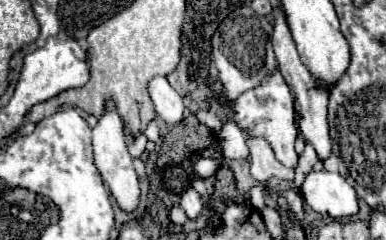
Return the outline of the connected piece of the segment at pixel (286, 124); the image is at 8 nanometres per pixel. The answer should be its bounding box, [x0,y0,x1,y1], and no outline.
[217,70,299,168]

